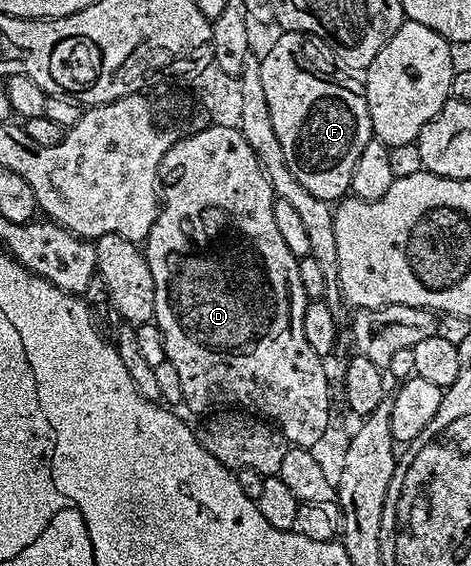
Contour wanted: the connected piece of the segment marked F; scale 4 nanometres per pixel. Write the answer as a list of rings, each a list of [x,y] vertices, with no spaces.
[[[285,31],[270,45],[269,52],[260,56],[263,93],[267,96],[267,109],[271,109],[271,125],[275,125],[275,137],[279,137],[283,157],[287,157],[287,169],[291,169],[295,181],[299,181],[299,185],[303,185],[303,189],[315,197],[337,201],[349,191],[351,173],[355,169],[355,161],[359,161],[359,153],[363,153],[370,139],[374,138],[365,85],[352,74],[336,75],[313,63],[301,42],[303,39],[298,32]]]

